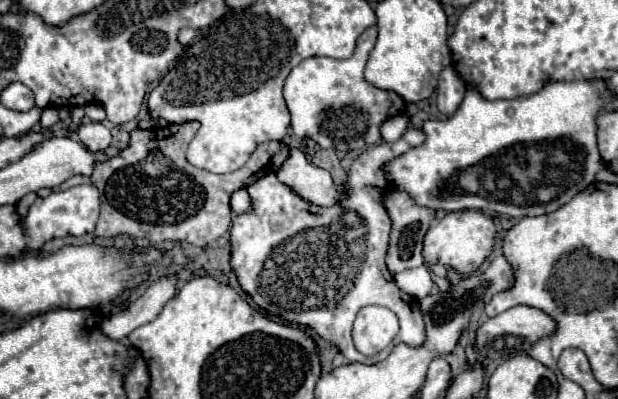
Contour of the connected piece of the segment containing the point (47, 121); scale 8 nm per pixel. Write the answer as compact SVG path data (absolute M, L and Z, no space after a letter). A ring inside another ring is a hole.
M46 107L44 111L42 111L42 117L40 117L40 125L42 127L46 127L46 129L50 129L52 125L56 125L58 123L58 111L54 109L54 107Z

